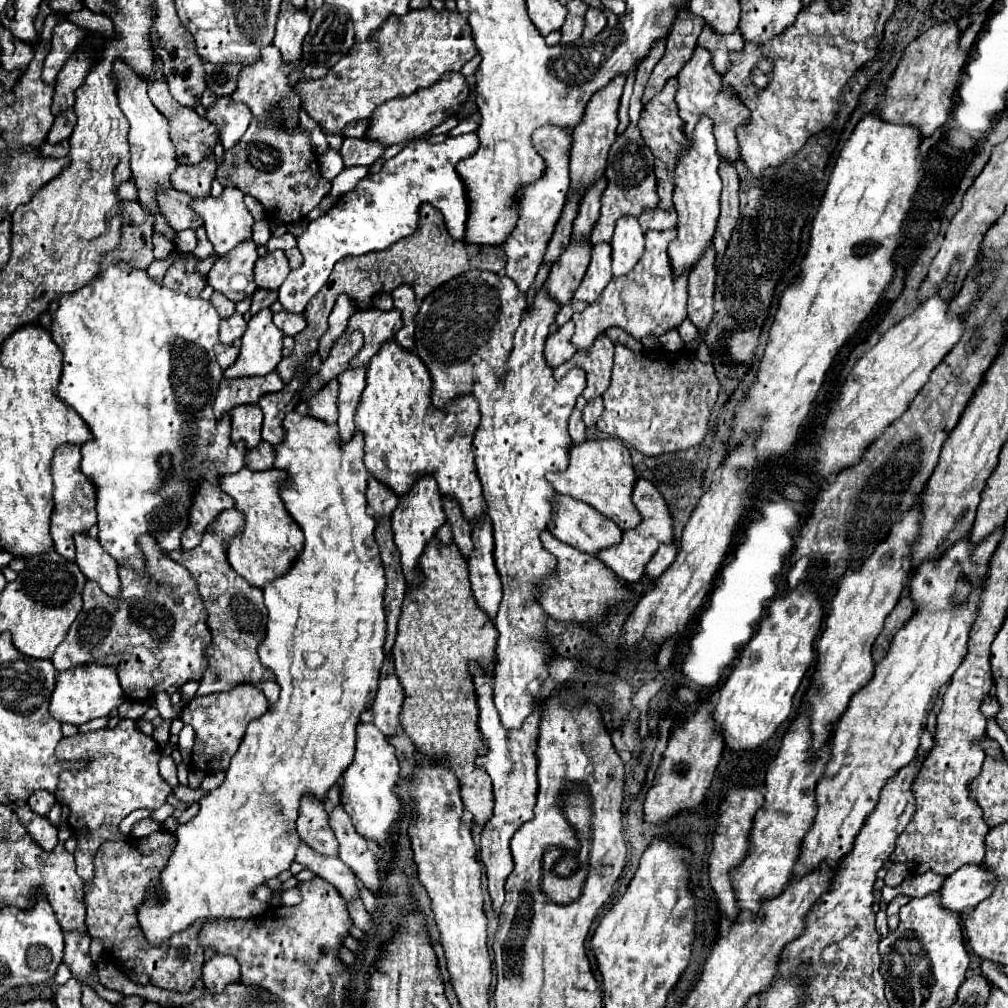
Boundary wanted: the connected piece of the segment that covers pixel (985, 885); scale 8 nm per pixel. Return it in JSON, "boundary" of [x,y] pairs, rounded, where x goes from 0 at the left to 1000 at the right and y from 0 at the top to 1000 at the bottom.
{"boundary":[[[954,859],[946,867],[938,869],[933,881],[933,899],[954,907],[960,901],[970,899],[986,883],[986,869],[982,863],[972,859]]]}

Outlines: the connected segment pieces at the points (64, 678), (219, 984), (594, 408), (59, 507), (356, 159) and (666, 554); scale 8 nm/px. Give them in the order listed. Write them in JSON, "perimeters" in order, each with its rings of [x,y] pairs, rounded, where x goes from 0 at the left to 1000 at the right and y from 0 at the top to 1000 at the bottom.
{"perimeters":[[[[87,659],[87,661],[73,661],[73,663],[67,663],[67,665],[56,669],[56,681],[52,685],[48,704],[50,704],[50,710],[62,718],[67,716],[73,720],[81,720],[93,712],[107,710],[123,694],[125,692],[121,688],[113,661]]],[[[212,946],[202,956],[202,976],[210,986],[220,984],[226,976],[234,974],[238,970],[238,958],[236,954],[226,946]]],[[[595,393],[583,397],[583,401],[581,401],[579,407],[577,407],[577,417],[579,417],[579,421],[581,421],[581,423],[589,423],[591,417],[593,417],[593,413],[595,413],[597,409],[599,409],[599,403],[597,403],[597,395],[595,395]]],[[[63,440],[56,444],[52,454],[52,474],[54,474],[54,506],[52,506],[52,520],[50,520],[50,532],[54,536],[54,544],[60,552],[65,556],[73,556],[75,544],[73,544],[73,530],[75,528],[87,528],[93,520],[93,482],[89,482],[89,476],[77,466],[77,458],[81,456],[81,450],[77,450],[79,442],[75,440]]],[[[341,137],[337,153],[341,157],[341,165],[369,165],[377,159],[381,149],[383,147],[373,145],[373,141],[363,137]]],[[[667,538],[667,540],[657,540],[657,542],[653,544],[653,548],[647,552],[647,556],[641,560],[641,569],[643,569],[647,575],[653,573],[653,571],[669,558],[671,550],[673,550],[671,538]]]]}

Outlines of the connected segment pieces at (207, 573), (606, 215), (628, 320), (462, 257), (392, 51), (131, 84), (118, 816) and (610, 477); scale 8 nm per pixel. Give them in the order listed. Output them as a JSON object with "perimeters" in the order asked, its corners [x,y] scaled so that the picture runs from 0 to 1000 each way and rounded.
{"perimeters":[[[[232,504],[222,506],[212,518],[208,518],[208,524],[204,524],[204,530],[200,538],[196,540],[196,544],[192,546],[179,544],[173,548],[167,548],[167,552],[171,556],[177,556],[194,575],[196,587],[202,595],[202,603],[206,609],[204,619],[210,629],[210,637],[204,643],[206,659],[204,659],[194,690],[208,688],[208,687],[222,687],[236,681],[238,677],[248,677],[262,687],[268,698],[272,698],[278,687],[276,679],[272,677],[270,665],[264,665],[258,659],[258,653],[254,649],[254,643],[262,633],[262,627],[264,627],[262,623],[266,615],[264,601],[260,599],[260,585],[256,585],[254,581],[248,581],[240,571],[236,571],[230,565],[230,562],[224,556],[226,538],[234,528],[238,528],[240,516],[242,512],[236,506]]],[[[655,38],[649,42],[649,46],[645,48],[643,56],[637,60],[637,63],[631,69],[631,83],[629,83],[629,91],[625,97],[624,117],[625,123],[623,127],[613,133],[611,141],[605,147],[603,153],[603,167],[601,167],[601,177],[603,177],[603,185],[597,192],[597,208],[595,208],[595,216],[589,222],[589,228],[585,232],[585,240],[593,242],[593,240],[605,240],[607,238],[607,230],[609,230],[609,222],[615,214],[625,212],[625,214],[633,214],[637,208],[641,206],[651,206],[653,204],[653,194],[651,194],[651,175],[649,175],[649,155],[645,151],[645,147],[641,145],[641,141],[635,135],[633,129],[633,120],[637,111],[637,91],[641,87],[643,75],[647,71],[647,65],[657,58],[659,54],[659,42],[661,38]]],[[[643,228],[639,236],[641,236],[641,248],[633,264],[629,264],[629,268],[617,276],[607,276],[599,292],[593,294],[593,300],[587,300],[577,310],[571,310],[567,313],[571,321],[567,339],[573,347],[585,345],[591,333],[607,323],[613,323],[623,331],[627,331],[631,337],[637,337],[641,331],[655,333],[661,327],[675,323],[675,319],[681,315],[683,272],[669,276],[669,270],[665,268],[665,256],[661,250],[663,242],[671,236],[671,228],[659,228],[659,230]]],[[[427,202],[419,204],[415,222],[417,224],[411,230],[411,234],[399,236],[399,240],[395,240],[383,248],[365,250],[361,254],[339,256],[331,264],[325,282],[319,284],[319,288],[306,300],[302,308],[301,313],[304,313],[305,318],[304,327],[300,327],[300,331],[296,331],[292,335],[294,343],[292,343],[290,353],[280,355],[280,359],[274,363],[274,369],[278,371],[278,375],[282,379],[288,379],[296,361],[300,361],[310,349],[315,347],[315,337],[325,325],[325,312],[329,310],[329,304],[337,292],[345,292],[361,308],[367,304],[369,294],[373,290],[377,290],[379,286],[381,286],[381,290],[389,290],[397,282],[407,282],[413,290],[413,296],[421,296],[438,280],[442,280],[466,266],[486,268],[486,270],[494,272],[502,264],[502,252],[500,252],[498,244],[474,244],[474,242],[462,242],[462,240],[446,236],[440,216],[438,216],[438,210],[431,208],[431,204],[427,204]]],[[[431,8],[407,10],[399,18],[383,18],[367,42],[353,42],[325,69],[323,77],[298,79],[294,91],[300,97],[302,109],[323,133],[339,135],[339,127],[345,121],[363,119],[373,105],[389,97],[407,95],[413,87],[429,85],[438,73],[454,71],[472,54],[462,14],[446,10],[433,12]]],[[[115,60],[115,63],[113,63],[113,75],[117,79],[117,83],[115,83],[115,95],[117,95],[117,101],[119,101],[119,109],[123,111],[125,119],[129,123],[129,131],[127,131],[129,167],[131,167],[133,183],[137,187],[137,198],[139,198],[139,202],[147,210],[153,212],[153,216],[155,216],[153,228],[161,230],[163,234],[167,234],[173,240],[175,238],[175,230],[167,224],[167,220],[163,218],[163,214],[159,212],[159,208],[155,204],[155,188],[169,185],[169,173],[177,165],[175,155],[173,155],[173,143],[167,137],[167,119],[155,109],[155,105],[147,97],[147,91],[145,91],[147,83],[145,83],[145,79],[139,77],[125,62]]],[[[121,714],[115,722],[103,722],[95,726],[75,728],[69,732],[62,732],[56,742],[56,750],[62,754],[79,754],[89,752],[91,758],[79,766],[62,766],[60,778],[56,784],[56,794],[60,798],[69,800],[69,821],[79,825],[87,821],[83,831],[77,831],[75,849],[75,865],[83,875],[93,871],[93,847],[97,839],[105,833],[131,833],[129,829],[121,829],[117,825],[117,817],[133,804],[159,802],[167,788],[171,786],[169,778],[159,770],[157,756],[161,752],[159,740],[137,724],[133,714]]],[[[609,435],[579,437],[573,440],[567,438],[563,466],[554,468],[554,470],[544,470],[544,478],[550,482],[550,486],[554,490],[567,492],[571,496],[577,496],[577,498],[589,502],[601,514],[609,516],[617,526],[629,524],[637,516],[633,506],[627,500],[627,484],[631,478],[631,470],[627,464],[625,448],[617,438],[613,438]]]]}

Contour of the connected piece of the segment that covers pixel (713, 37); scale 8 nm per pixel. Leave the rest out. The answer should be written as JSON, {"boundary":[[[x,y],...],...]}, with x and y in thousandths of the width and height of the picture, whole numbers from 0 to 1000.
{"boundary":[[[698,26],[692,44],[698,46],[704,54],[706,54],[706,63],[712,69],[712,73],[718,73],[724,60],[722,60],[722,52],[724,50],[736,50],[738,40],[734,32],[728,34],[708,34],[708,30],[702,30],[702,26]]]}

